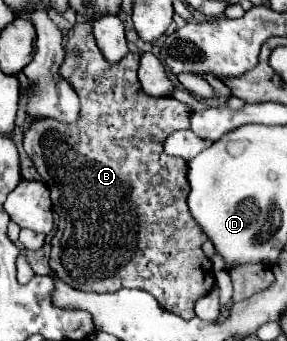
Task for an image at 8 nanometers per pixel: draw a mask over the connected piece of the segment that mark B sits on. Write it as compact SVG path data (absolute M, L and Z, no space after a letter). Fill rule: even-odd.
M75 23L67 33L65 59L59 73L71 85L77 85L81 117L75 123L27 117L23 147L35 163L37 173L47 183L55 211L61 223L65 223L61 255L57 255L57 247L51 249L49 267L53 273L69 287L87 293L115 293L123 287L143 289L151 293L165 311L189 320L195 317L193 307L197 299L207 295L215 285L215 277L211 261L201 251L205 235L187 207L187 163L165 155L163 141L171 131L189 129L193 109L171 97L147 95L137 79L137 69L137 53L129 53L119 65L109 65L93 39L91 23ZM73 49L81 51L81 59L75 57Z

